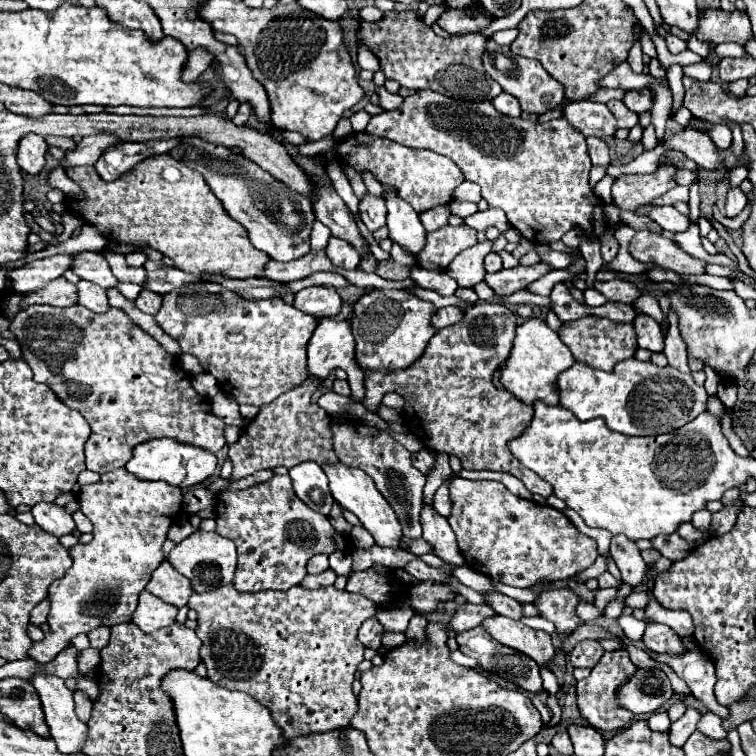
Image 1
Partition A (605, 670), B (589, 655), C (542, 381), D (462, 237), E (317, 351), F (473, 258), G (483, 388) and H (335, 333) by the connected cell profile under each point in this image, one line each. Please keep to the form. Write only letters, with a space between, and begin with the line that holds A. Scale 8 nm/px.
A
B
C
D
E H
F
G

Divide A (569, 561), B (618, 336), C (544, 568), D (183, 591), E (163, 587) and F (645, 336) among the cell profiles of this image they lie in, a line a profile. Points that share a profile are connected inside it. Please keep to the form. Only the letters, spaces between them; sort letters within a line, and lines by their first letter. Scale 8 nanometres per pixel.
A C
B
D E
F

